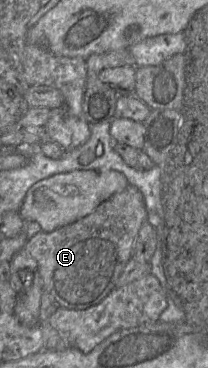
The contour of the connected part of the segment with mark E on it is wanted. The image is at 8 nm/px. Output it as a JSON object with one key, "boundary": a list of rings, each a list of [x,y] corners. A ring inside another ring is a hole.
{"boundary":[[[128,184],[123,191],[102,202],[92,213],[80,220],[52,232],[40,231],[28,238],[23,250],[37,261],[42,289],[55,298],[58,306],[85,310],[100,303],[115,288],[118,278],[133,256],[137,235],[147,215],[142,193]]]}

